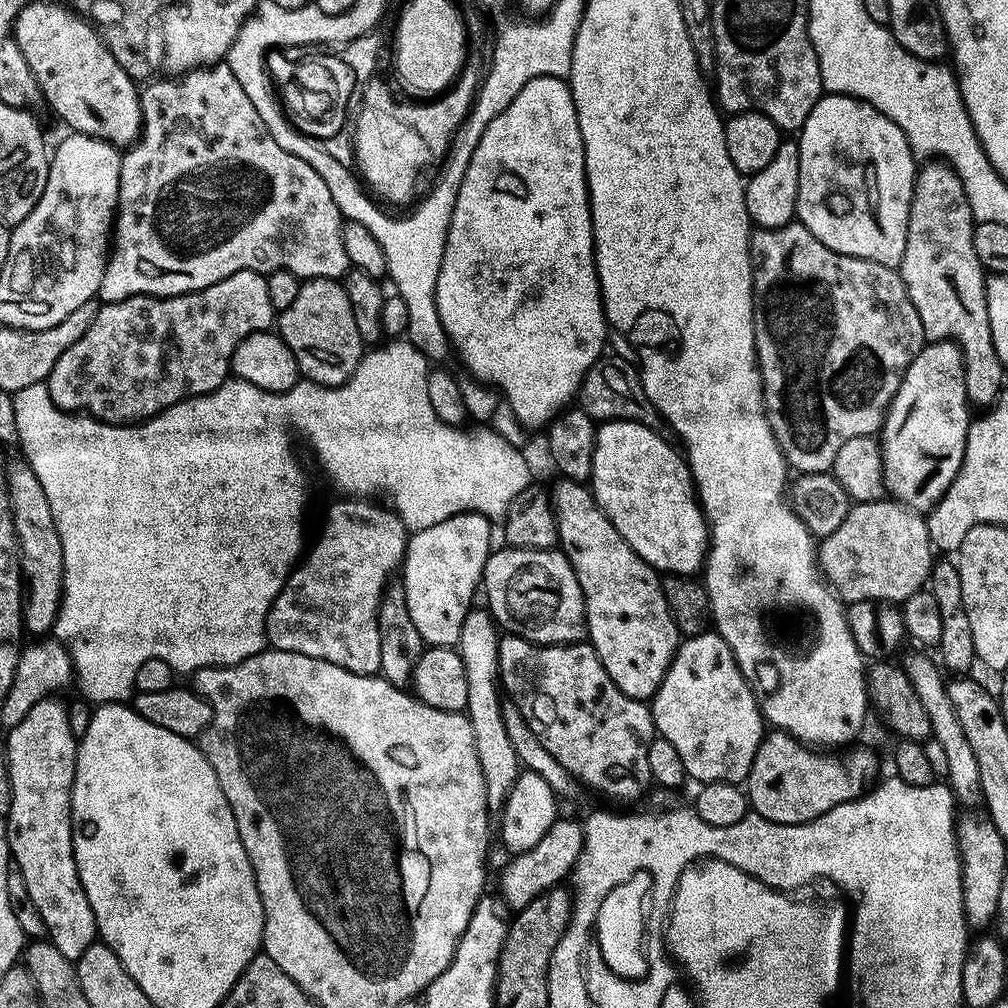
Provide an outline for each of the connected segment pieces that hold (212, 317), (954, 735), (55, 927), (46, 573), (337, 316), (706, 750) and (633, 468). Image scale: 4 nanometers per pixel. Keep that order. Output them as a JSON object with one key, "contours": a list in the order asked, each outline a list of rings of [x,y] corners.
{"contours":[[[[250,270],[235,272],[222,282],[214,282],[214,286],[206,286],[202,290],[187,292],[181,296],[131,296],[125,300],[113,300],[100,307],[104,308],[97,310],[96,317],[90,320],[78,340],[69,346],[66,354],[62,354],[62,358],[58,358],[58,362],[48,375],[46,383],[48,397],[52,399],[53,406],[60,409],[61,412],[65,414],[84,412],[80,414],[87,414],[91,419],[102,424],[117,426],[135,426],[152,419],[165,408],[174,406],[180,400],[187,400],[193,396],[204,396],[206,393],[214,391],[218,386],[222,386],[224,381],[229,379],[234,350],[238,350],[238,346],[250,334],[271,329],[274,324],[274,309],[270,302],[270,290],[266,288],[265,273],[251,272]]],[[[916,656],[909,662],[906,676],[912,687],[912,695],[919,711],[921,708],[928,715],[928,724],[932,727],[931,739],[936,740],[938,746],[942,746],[942,751],[946,754],[946,766],[948,767],[946,780],[953,793],[959,799],[960,796],[964,800],[972,800],[975,796],[977,799],[980,792],[978,758],[974,758],[974,750],[970,750],[970,741],[966,739],[966,733],[958,723],[956,711],[948,697],[948,684],[946,680],[943,680],[945,677],[942,675],[941,669],[935,663],[933,664],[924,656]]],[[[60,698],[38,702],[34,710],[30,710],[30,714],[26,714],[22,722],[18,722],[18,726],[7,729],[6,747],[12,801],[10,810],[6,813],[6,831],[8,851],[14,861],[15,871],[22,874],[22,882],[26,882],[26,894],[30,902],[38,906],[38,914],[42,914],[47,939],[58,946],[58,950],[62,950],[68,960],[75,962],[91,944],[97,943],[98,933],[94,910],[90,910],[90,902],[78,874],[72,841],[72,783],[76,773],[78,738],[70,730],[65,701],[56,699]]],[[[17,458],[2,468],[8,483],[8,506],[12,510],[12,526],[16,531],[16,547],[20,554],[20,574],[26,595],[22,600],[22,628],[32,638],[44,638],[55,629],[56,615],[60,609],[60,597],[64,594],[64,563],[62,562],[62,538],[46,502],[46,490],[38,482],[38,474],[27,460]]],[[[314,278],[303,281],[294,302],[279,309],[278,334],[286,346],[290,346],[303,379],[311,380],[313,384],[335,386],[346,383],[366,351],[366,341],[360,337],[352,303],[340,280]]],[[[715,631],[685,639],[650,701],[652,723],[659,739],[670,742],[689,777],[704,784],[747,781],[754,754],[766,735],[756,693],[740,673],[730,646]]],[[[610,420],[601,423],[596,429],[590,491],[618,530],[618,534],[622,534],[624,541],[649,566],[655,568],[657,573],[692,576],[699,573],[706,563],[710,533],[687,459],[679,451],[676,453],[656,430],[655,427],[640,424],[637,420]]]]}

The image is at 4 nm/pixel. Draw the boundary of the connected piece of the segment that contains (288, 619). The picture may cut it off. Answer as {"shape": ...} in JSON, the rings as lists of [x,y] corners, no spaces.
{"shape":[[[356,498],[345,501],[345,504],[329,506],[328,517],[324,520],[324,529],[316,545],[307,549],[306,555],[292,569],[292,575],[285,580],[284,588],[268,612],[266,640],[278,652],[306,654],[310,658],[322,658],[334,666],[342,666],[359,676],[375,676],[382,662],[375,610],[385,591],[388,571],[401,567],[406,547],[406,529],[400,523],[399,516],[387,516],[382,509],[375,508],[372,502],[361,502]]]}

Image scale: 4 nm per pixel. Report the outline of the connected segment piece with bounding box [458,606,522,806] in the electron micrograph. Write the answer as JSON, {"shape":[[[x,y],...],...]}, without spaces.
{"shape":[[[476,606],[468,611],[466,618],[462,622],[460,631],[460,642],[458,651],[462,658],[462,666],[466,670],[466,686],[468,687],[468,706],[466,715],[472,722],[472,733],[474,734],[474,746],[478,754],[480,769],[484,775],[484,785],[488,787],[488,802],[492,806],[503,805],[508,791],[516,780],[518,771],[521,769],[520,759],[514,754],[514,746],[510,746],[510,738],[506,735],[506,726],[502,726],[502,716],[500,705],[502,698],[496,694],[498,692],[498,646],[500,645],[501,633],[498,631],[498,625],[492,618],[492,613],[483,607]]]}

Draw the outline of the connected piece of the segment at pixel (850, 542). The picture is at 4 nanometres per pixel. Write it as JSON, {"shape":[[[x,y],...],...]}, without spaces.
{"shape":[[[881,498],[865,504],[856,502],[849,507],[846,518],[842,518],[842,526],[819,541],[818,567],[829,589],[834,590],[841,601],[902,602],[929,583],[934,565],[932,554],[934,547],[928,536],[925,517],[890,498]]]}

